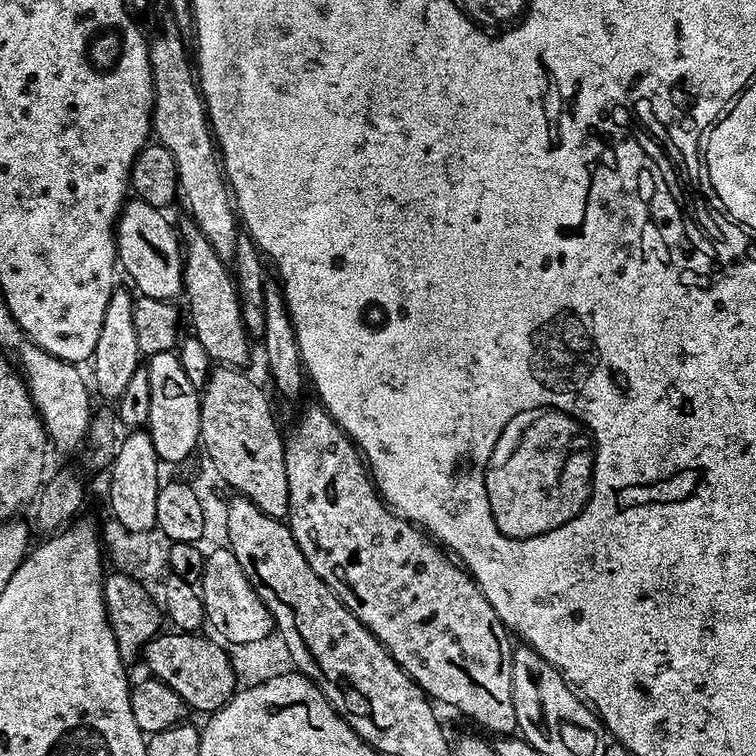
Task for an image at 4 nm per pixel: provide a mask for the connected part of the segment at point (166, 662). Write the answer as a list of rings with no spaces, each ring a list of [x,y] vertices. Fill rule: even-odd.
[[[179,630],[171,633],[173,636],[161,634],[156,636],[145,646],[142,653],[142,664],[149,668],[151,679],[161,680],[166,686],[170,686],[174,690],[174,694],[178,694],[184,700],[185,705],[189,709],[192,708],[196,712],[204,712],[203,714],[211,714],[217,712],[219,708],[230,699],[237,691],[238,683],[235,670],[232,668],[232,662],[229,659],[229,653],[223,648],[220,649],[215,644],[215,639],[207,640],[204,634],[194,632],[182,632]]]

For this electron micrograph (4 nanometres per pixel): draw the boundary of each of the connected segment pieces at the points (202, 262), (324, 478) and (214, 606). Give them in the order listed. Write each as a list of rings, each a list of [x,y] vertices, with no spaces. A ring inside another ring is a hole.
[[[188,222],[182,228],[182,244],[184,254],[184,291],[183,299],[188,299],[186,316],[192,319],[191,335],[202,342],[206,354],[220,366],[244,366],[252,356],[250,337],[243,322],[240,309],[239,294],[236,282],[229,265],[206,242],[202,230]],[[250,344],[250,345],[248,345]]]
[[[319,402],[306,405],[292,433],[287,433],[284,461],[288,483],[286,523],[294,534],[294,542],[298,542],[298,550],[310,562],[310,570],[379,638],[384,649],[433,701],[441,700],[457,708],[462,715],[481,724],[485,733],[496,732],[497,737],[513,735],[517,731],[512,693],[514,644],[467,568],[457,563],[423,528],[403,520],[384,503],[370,479],[360,449]]]
[[[227,546],[209,551],[204,557],[204,573],[198,585],[198,591],[204,603],[204,619],[217,632],[217,637],[225,636],[229,645],[259,641],[274,632],[270,610],[258,598],[246,570],[238,566],[232,549]]]

